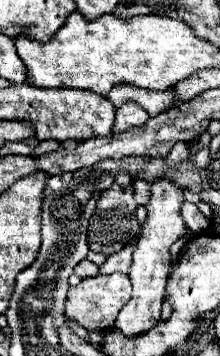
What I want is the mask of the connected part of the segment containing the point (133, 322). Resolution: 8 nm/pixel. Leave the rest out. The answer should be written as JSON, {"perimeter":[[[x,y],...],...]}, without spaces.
{"perimeter":[[[160,178],[152,184],[152,198],[148,208],[148,218],[146,224],[142,226],[142,236],[138,238],[138,244],[134,248],[134,262],[130,268],[130,280],[134,286],[132,298],[128,300],[128,304],[124,304],[124,308],[118,314],[116,320],[116,328],[124,334],[124,336],[140,336],[144,332],[148,332],[150,328],[154,328],[160,320],[160,306],[164,300],[164,288],[166,288],[166,278],[168,278],[168,266],[170,266],[170,246],[180,240],[180,238],[188,238],[192,236],[192,230],[184,224],[182,216],[180,216],[180,208],[184,204],[184,196],[182,196],[182,188],[174,186],[168,178]]]}

